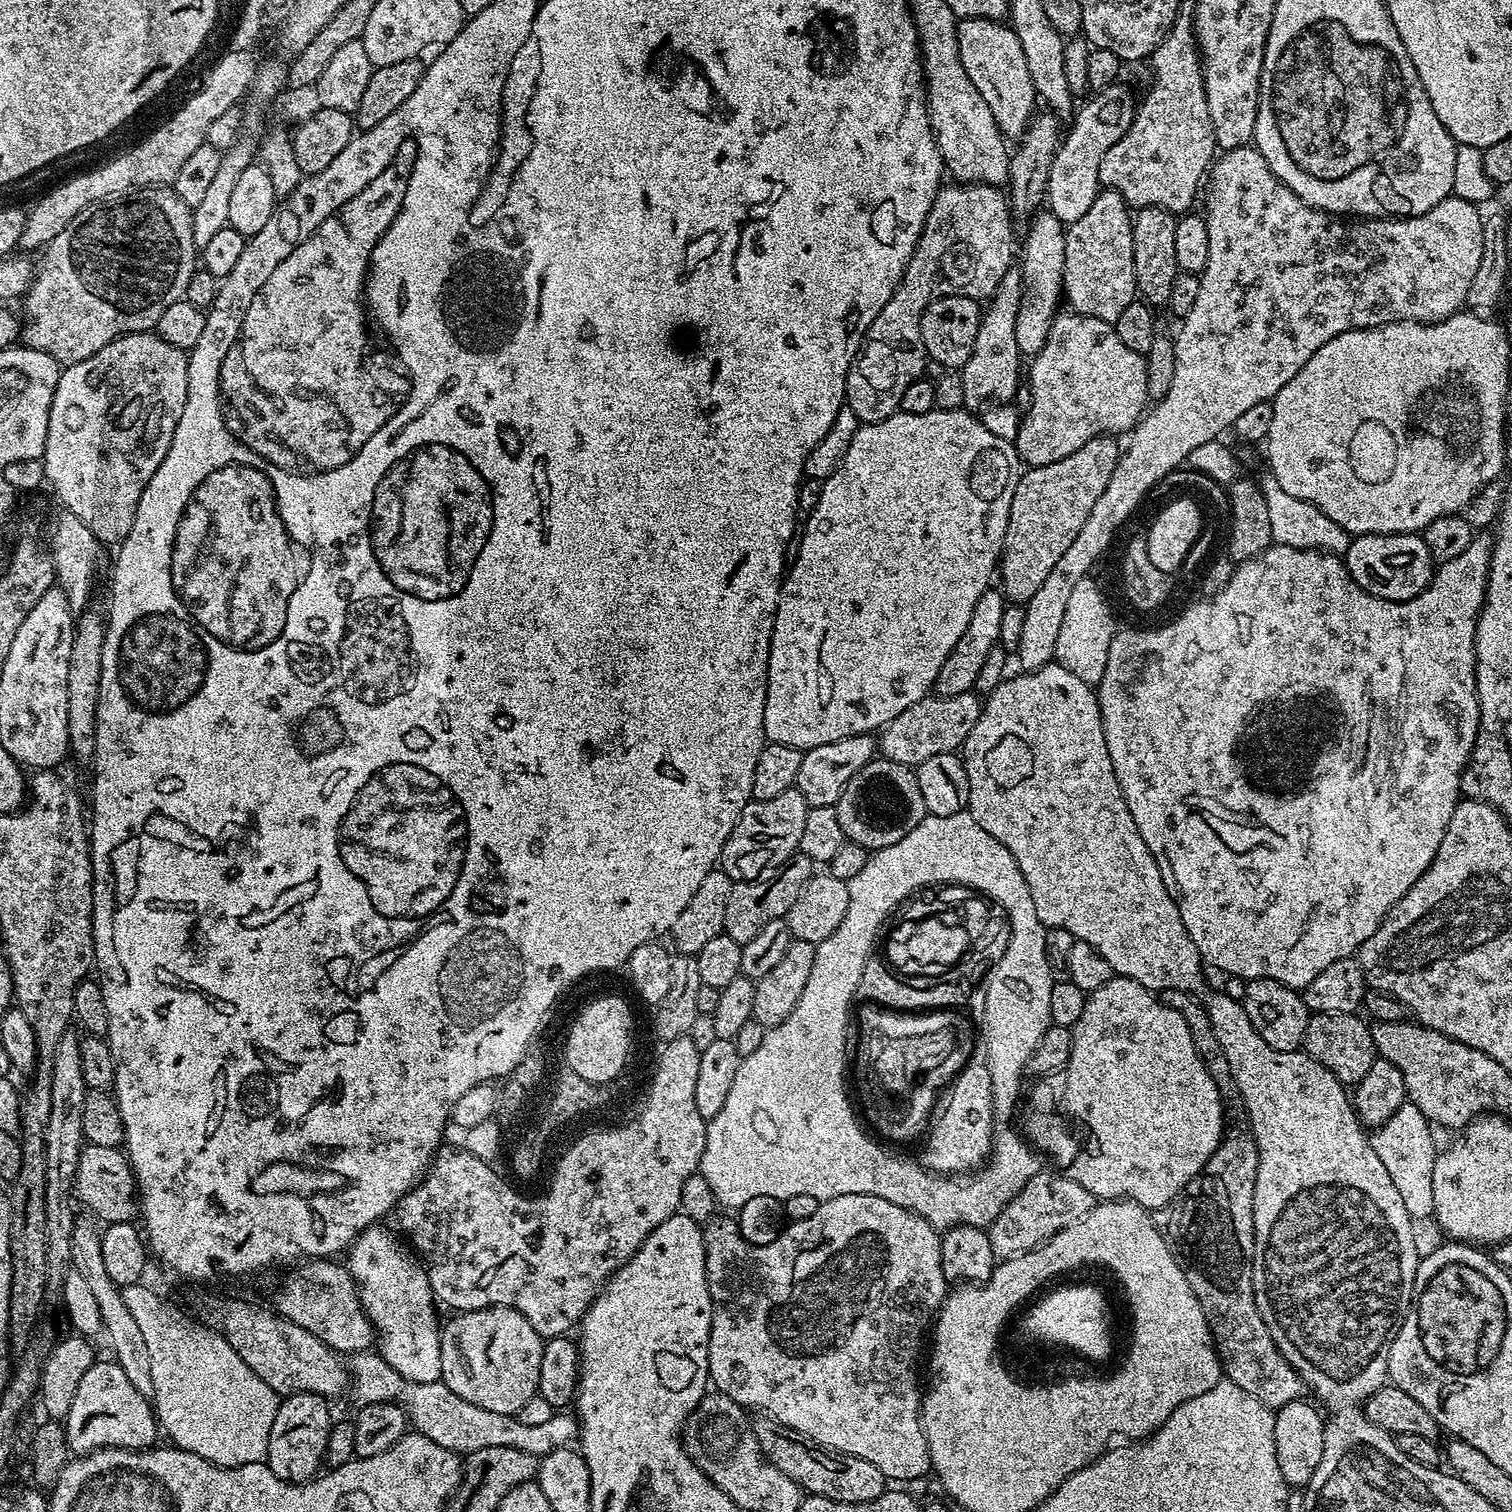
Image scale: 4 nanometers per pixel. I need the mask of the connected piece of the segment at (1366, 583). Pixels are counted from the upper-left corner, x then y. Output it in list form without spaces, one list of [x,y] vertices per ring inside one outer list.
[[[1366,534],[1353,536],[1350,546],[1342,553],[1350,578],[1370,594],[1387,600],[1412,600],[1427,590],[1434,575],[1434,561],[1423,535]]]

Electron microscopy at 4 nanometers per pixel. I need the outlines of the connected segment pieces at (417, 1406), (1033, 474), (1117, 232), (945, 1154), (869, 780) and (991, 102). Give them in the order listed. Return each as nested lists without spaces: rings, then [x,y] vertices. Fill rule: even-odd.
[[[379,1351],[351,1353],[346,1363],[350,1377],[347,1395],[352,1396],[357,1409],[371,1404],[396,1404],[404,1411],[407,1423],[421,1436],[457,1454],[486,1450],[489,1446],[514,1446],[514,1450],[526,1450],[526,1454],[539,1458],[555,1448],[569,1447],[578,1436],[578,1421],[568,1410],[553,1411],[545,1423],[528,1426],[516,1416],[494,1414],[494,1410],[485,1410],[474,1406],[474,1402],[466,1402],[466,1398],[458,1398],[441,1379],[423,1384],[402,1378],[390,1362],[380,1357]]]
[[[1111,435],[1095,436],[1090,438],[1090,442],[1086,442],[1086,446],[1082,446],[1082,450],[1074,450],[1074,454],[1066,454],[1066,458],[1058,458],[1058,462],[1050,462],[1046,466],[1038,466],[1037,468],[1028,468],[1023,473],[1018,482],[1018,486],[1014,486],[1014,498],[1010,502],[1010,518],[1006,526],[1006,538],[1004,539],[1004,551],[1000,554],[1000,562],[998,565],[998,584],[1002,589],[1005,597],[1013,604],[1027,604],[1030,598],[1034,598],[1038,586],[1042,586],[1042,581],[1048,577],[1050,570],[1054,570],[1054,566],[1058,563],[1058,558],[1062,558],[1062,554],[1074,542],[1074,538],[1078,538],[1078,533],[1082,530],[1082,525],[1086,522],[1086,518],[1090,518],[1090,510],[1094,510],[1094,502],[1098,502],[1098,498],[1102,495],[1102,490],[1106,490],[1106,486],[1110,482],[1110,478],[1114,474],[1116,461],[1120,459],[1122,451],[1121,445],[1116,445]]]
[[[1100,190],[1091,203],[1090,210],[1083,214],[1082,218],[1067,225],[1064,237],[1066,238],[1066,270],[1064,271],[1064,291],[1063,295],[1066,297],[1066,304],[1068,304],[1073,313],[1077,316],[1089,316],[1090,318],[1098,318],[1106,321],[1107,324],[1115,325],[1118,314],[1122,314],[1122,310],[1126,310],[1126,306],[1130,306],[1132,300],[1137,299],[1138,293],[1136,290],[1136,275],[1134,274],[1134,238],[1132,237],[1132,226],[1134,220],[1130,215],[1128,203],[1124,201],[1119,192],[1115,190]]]
[[[980,1038],[973,1043],[972,1054],[964,1068],[942,1088],[930,1112],[924,1136],[926,1142],[918,1162],[928,1171],[939,1175],[969,1175],[987,1164],[995,1139],[996,1123],[993,1110],[993,1082],[990,1081],[986,1042]]]
[[[873,758],[850,782],[834,805],[838,823],[842,826],[845,841],[861,844],[875,850],[894,846],[894,842],[906,838],[926,815],[926,802],[922,802],[922,790],[918,790],[918,778],[909,765]]]
[[[974,18],[957,23],[956,37],[962,66],[966,66],[966,74],[970,82],[974,82],[978,94],[982,94],[986,106],[990,106],[994,122],[998,122],[1005,137],[1023,137],[1037,111],[1038,97],[1034,82],[1030,82],[1030,69],[1022,55],[1022,42],[1018,42],[1018,34],[1014,34],[1014,30],[1007,23]]]

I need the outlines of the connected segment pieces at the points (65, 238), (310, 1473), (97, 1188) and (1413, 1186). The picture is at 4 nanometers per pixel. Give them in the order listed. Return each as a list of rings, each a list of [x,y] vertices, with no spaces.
[[[153,186],[133,188],[132,191],[125,192],[123,196],[100,200],[96,204],[86,206],[86,210],[74,214],[74,218],[70,218],[66,230],[62,230],[62,234],[58,234],[58,238],[51,240],[43,249],[44,261],[38,264],[32,278],[32,285],[22,297],[22,305],[24,304],[24,312],[22,311],[23,343],[29,348],[50,354],[56,359],[57,364],[67,366],[77,364],[98,354],[98,350],[102,350],[102,346],[106,346],[111,340],[117,340],[119,336],[129,336],[132,332],[146,332],[155,329],[158,318],[162,318],[162,310],[166,310],[166,306],[184,299],[186,286],[198,270],[198,247],[192,233],[192,213],[193,209],[189,208],[186,202],[182,202],[182,198],[178,198],[178,194],[173,192],[171,187]]]
[[[299,1392],[281,1399],[278,1414],[274,1414],[274,1426],[270,1426],[266,1461],[268,1468],[274,1470],[278,1478],[291,1484],[307,1484],[321,1471],[334,1423],[334,1417],[328,1413],[328,1404],[325,1397],[309,1392]]]
[[[85,1143],[78,1158],[76,1187],[74,1196],[85,1204],[92,1216],[99,1218],[105,1225],[118,1222],[132,1222],[138,1216],[138,1189],[136,1176],[128,1162],[127,1155],[120,1148],[94,1146]]]
[[[1405,1102],[1391,1115],[1391,1118],[1379,1125],[1370,1136],[1374,1152],[1389,1171],[1406,1210],[1415,1221],[1432,1216],[1433,1210],[1433,1164],[1438,1148],[1434,1146],[1433,1127],[1424,1114],[1413,1104]]]

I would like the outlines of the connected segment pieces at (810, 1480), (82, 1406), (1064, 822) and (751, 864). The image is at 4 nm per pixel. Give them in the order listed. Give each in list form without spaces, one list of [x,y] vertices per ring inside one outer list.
[[[771,1418],[756,1420],[754,1431],[760,1449],[764,1455],[776,1465],[776,1469],[786,1478],[793,1480],[805,1493],[822,1498],[830,1498],[843,1504],[865,1504],[878,1498],[886,1491],[886,1478],[874,1462],[866,1462],[866,1458],[858,1458],[850,1454],[833,1452],[831,1448],[821,1448],[799,1436],[784,1424]]]
[[[112,1358],[97,1359],[96,1363],[82,1374],[70,1414],[63,1421],[68,1451],[72,1454],[87,1454],[99,1448],[151,1448],[157,1443],[158,1421],[150,1400],[134,1388]]]
[[[1055,662],[1033,672],[1021,671],[1019,675],[1009,675],[993,692],[987,693],[978,722],[974,722],[974,730],[970,730],[964,743],[962,759],[966,766],[966,778],[970,782],[967,812],[974,818],[974,822],[978,822],[978,826],[982,826],[982,830],[986,830],[986,834],[998,838],[998,842],[1002,842],[1002,846],[1014,854],[1014,862],[1018,862],[1018,870],[1022,870],[1022,878],[1026,878],[1026,886],[1030,886],[1034,910],[1038,910],[1038,918],[1044,923],[1045,929],[1070,930],[1074,939],[1090,942],[1090,946],[1094,946],[1094,950],[1098,950],[1098,954],[1110,962],[1115,975],[1129,976],[1134,982],[1157,994],[1166,990],[1199,993],[1199,988],[1204,984],[1205,965],[1201,961],[1198,946],[1194,946],[1194,938],[1190,938],[1186,926],[1182,926],[1182,914],[1178,914],[1178,906],[1174,898],[1170,898],[1166,882],[1162,882],[1162,870],[1158,870],[1158,862],[1154,862],[1150,846],[1142,842],[1142,834],[1138,834],[1138,825],[1134,823],[1134,814],[1130,814],[1130,806],[1126,806],[1122,786],[1110,762],[1110,750],[1106,750],[1099,695],[1093,685],[1082,682],[1082,678],[1070,674],[1070,670]]]
[[[794,786],[790,790],[778,794],[778,798],[749,801],[743,808],[738,822],[735,823],[734,830],[730,832],[729,838],[726,838],[718,861],[721,871],[724,871],[733,883],[744,883],[756,880],[764,871],[780,865],[799,849],[808,810],[808,803]]]

